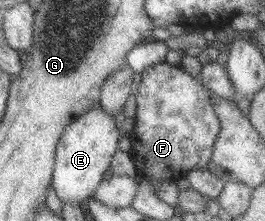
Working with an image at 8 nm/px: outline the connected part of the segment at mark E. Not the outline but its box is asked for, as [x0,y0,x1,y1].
[50,105,122,204]

